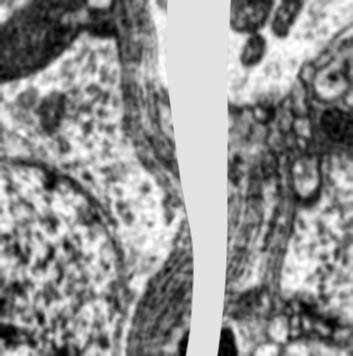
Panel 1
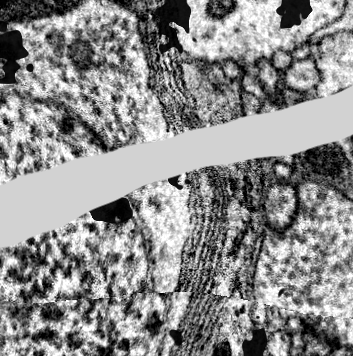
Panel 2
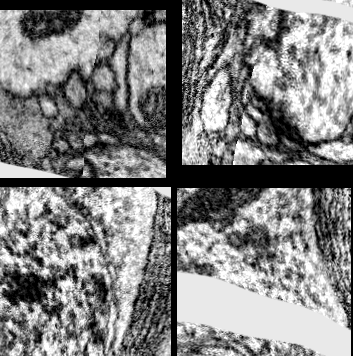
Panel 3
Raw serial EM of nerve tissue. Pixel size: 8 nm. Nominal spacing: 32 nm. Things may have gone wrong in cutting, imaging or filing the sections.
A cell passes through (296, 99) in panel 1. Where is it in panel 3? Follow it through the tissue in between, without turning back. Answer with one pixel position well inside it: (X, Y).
(77, 93)

